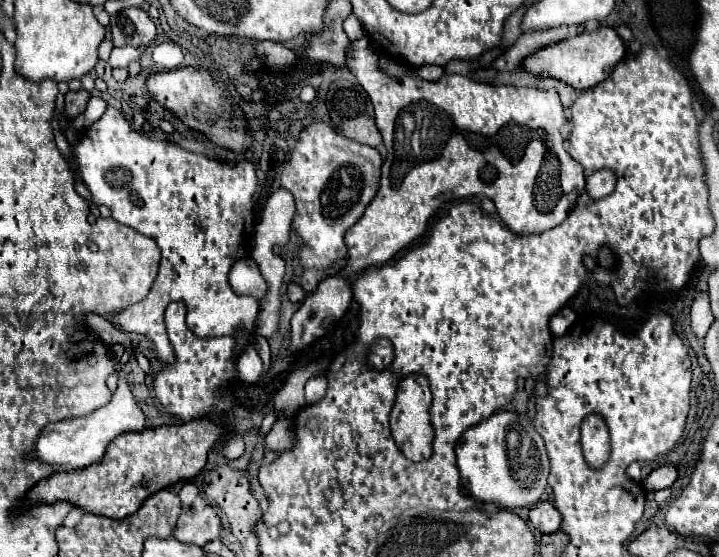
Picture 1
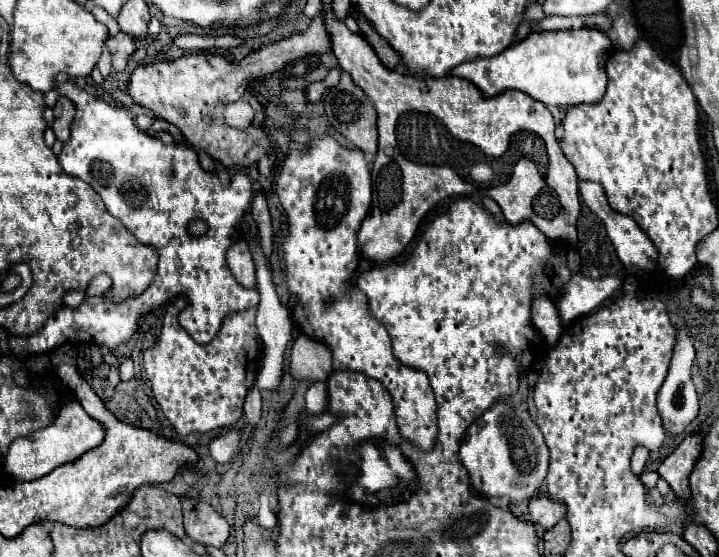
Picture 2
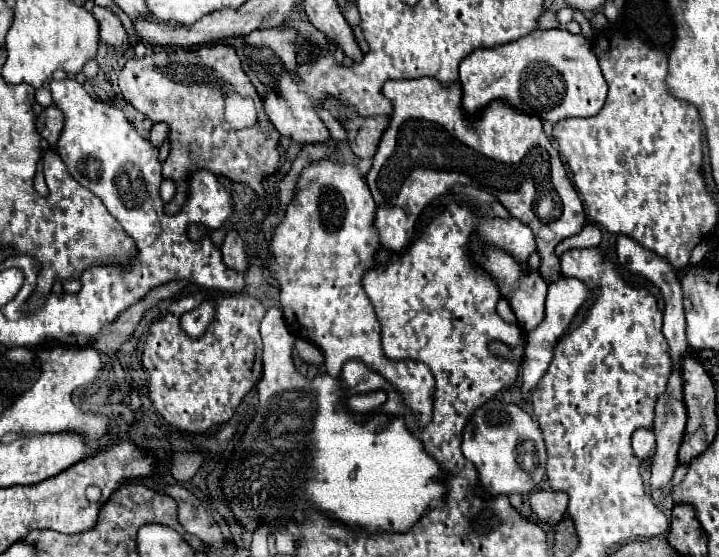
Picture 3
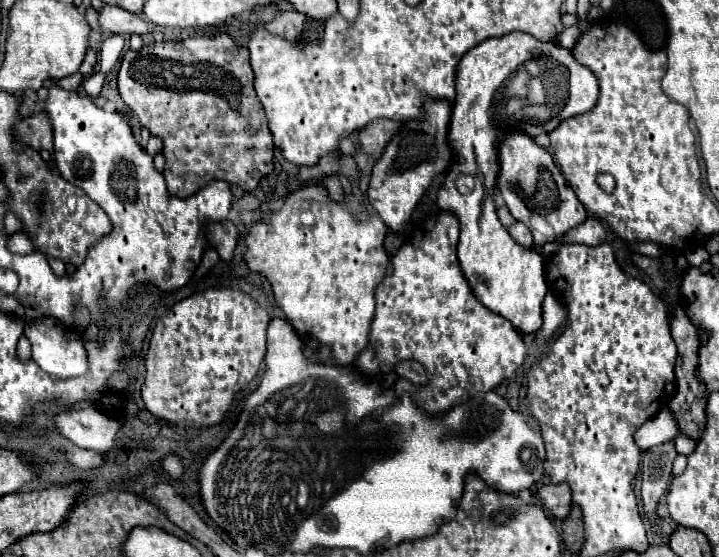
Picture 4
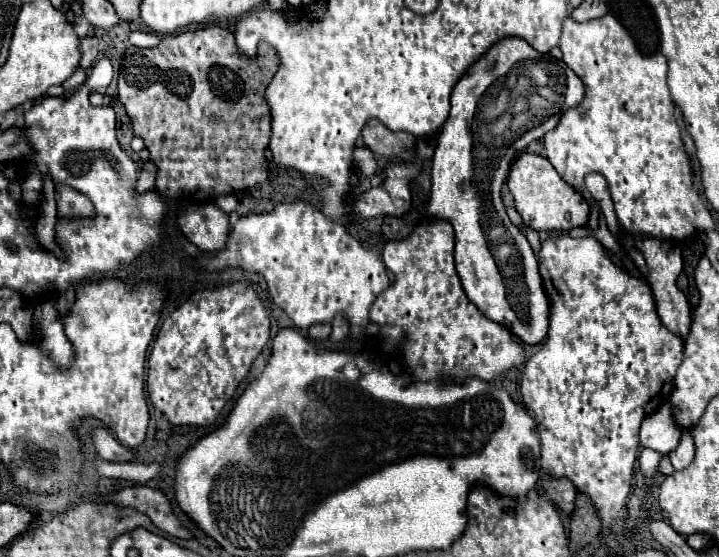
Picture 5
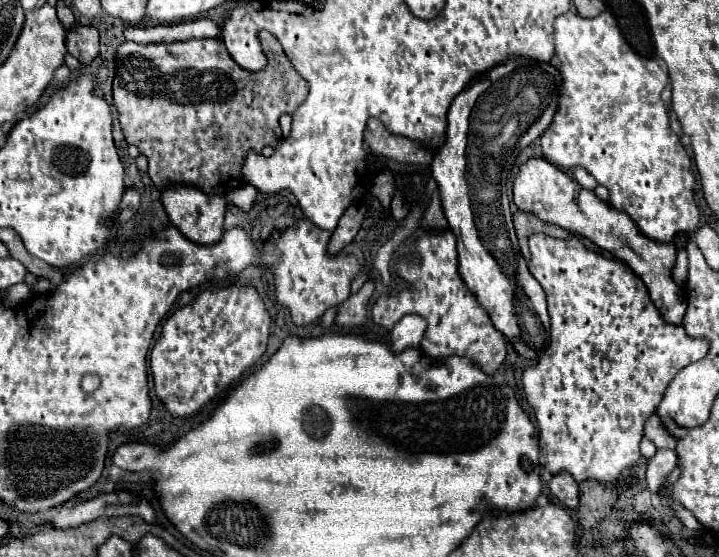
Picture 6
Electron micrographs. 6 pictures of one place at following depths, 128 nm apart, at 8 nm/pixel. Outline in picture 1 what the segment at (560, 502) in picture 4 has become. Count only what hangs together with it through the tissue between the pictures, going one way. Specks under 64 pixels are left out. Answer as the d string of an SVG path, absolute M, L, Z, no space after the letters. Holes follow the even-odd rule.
M538 502L530 510L530 522L542 534L552 534L552 532L560 530L562 514L558 512L558 508L552 502Z

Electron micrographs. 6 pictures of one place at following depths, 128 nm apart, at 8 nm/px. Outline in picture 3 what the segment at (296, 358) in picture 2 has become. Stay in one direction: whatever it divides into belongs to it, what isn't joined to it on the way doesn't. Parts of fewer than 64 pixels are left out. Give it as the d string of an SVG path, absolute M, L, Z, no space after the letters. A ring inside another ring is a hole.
M296 340L296 350L298 350L300 358L304 362L308 362L308 364L318 364L320 366L324 362L322 352L312 342L308 342L308 340Z

